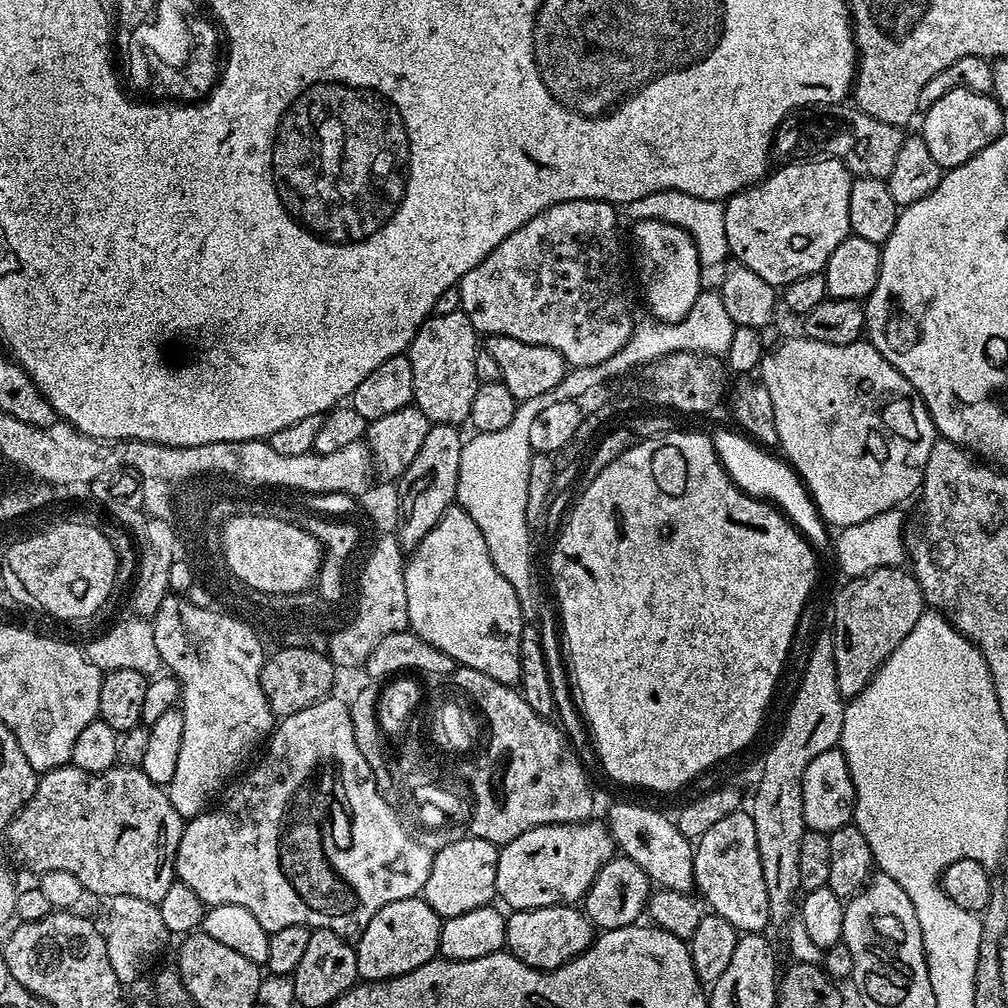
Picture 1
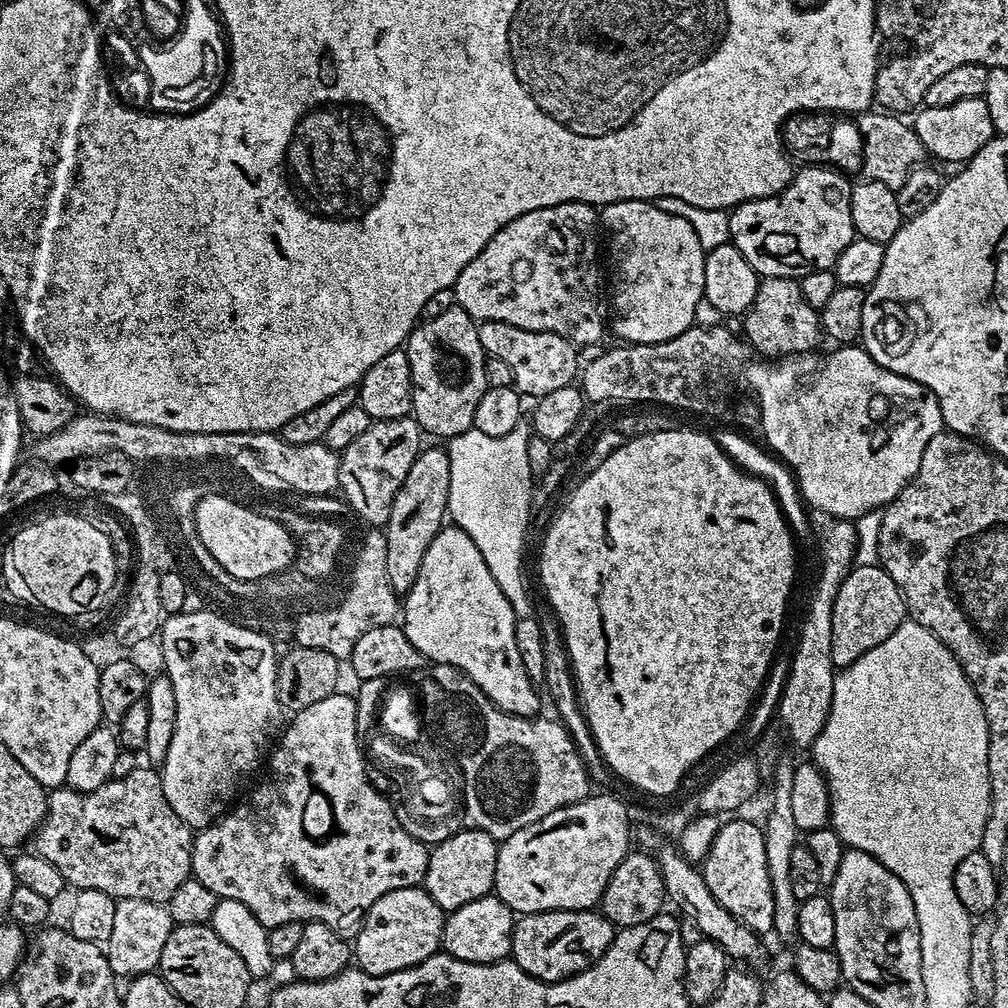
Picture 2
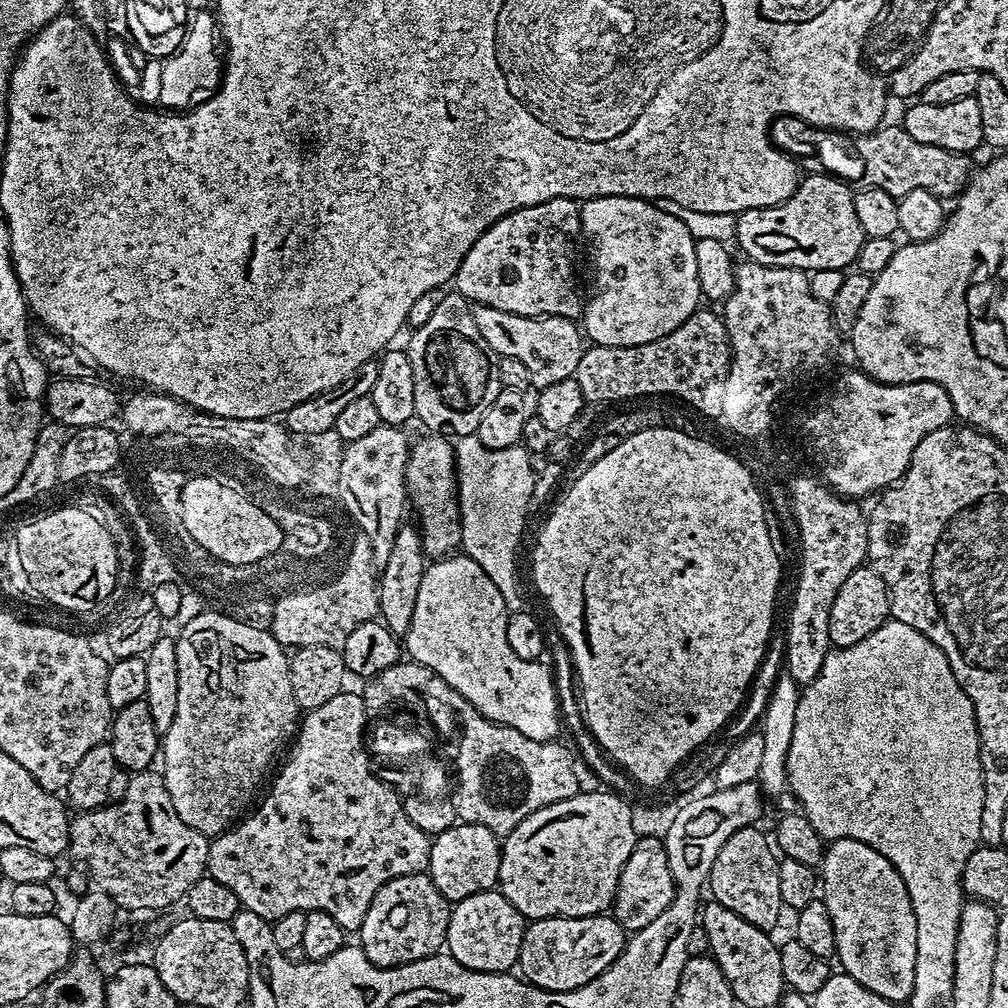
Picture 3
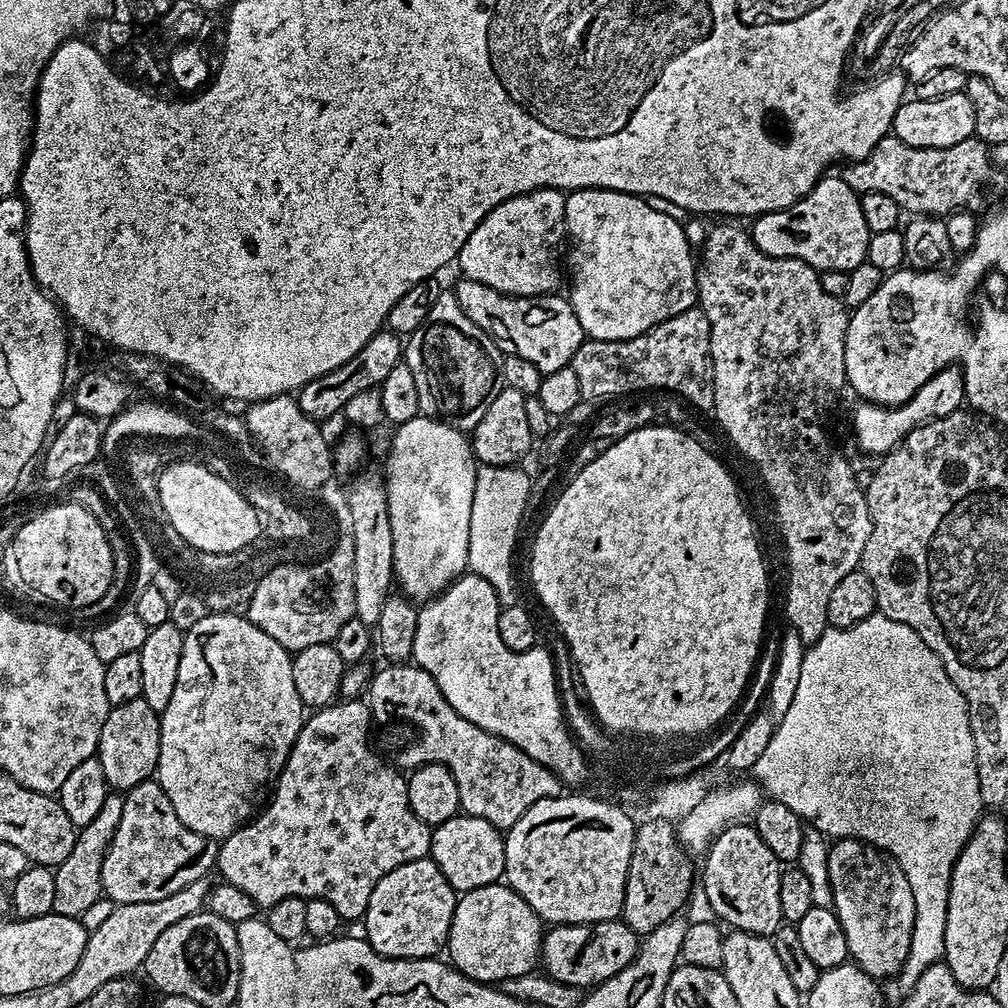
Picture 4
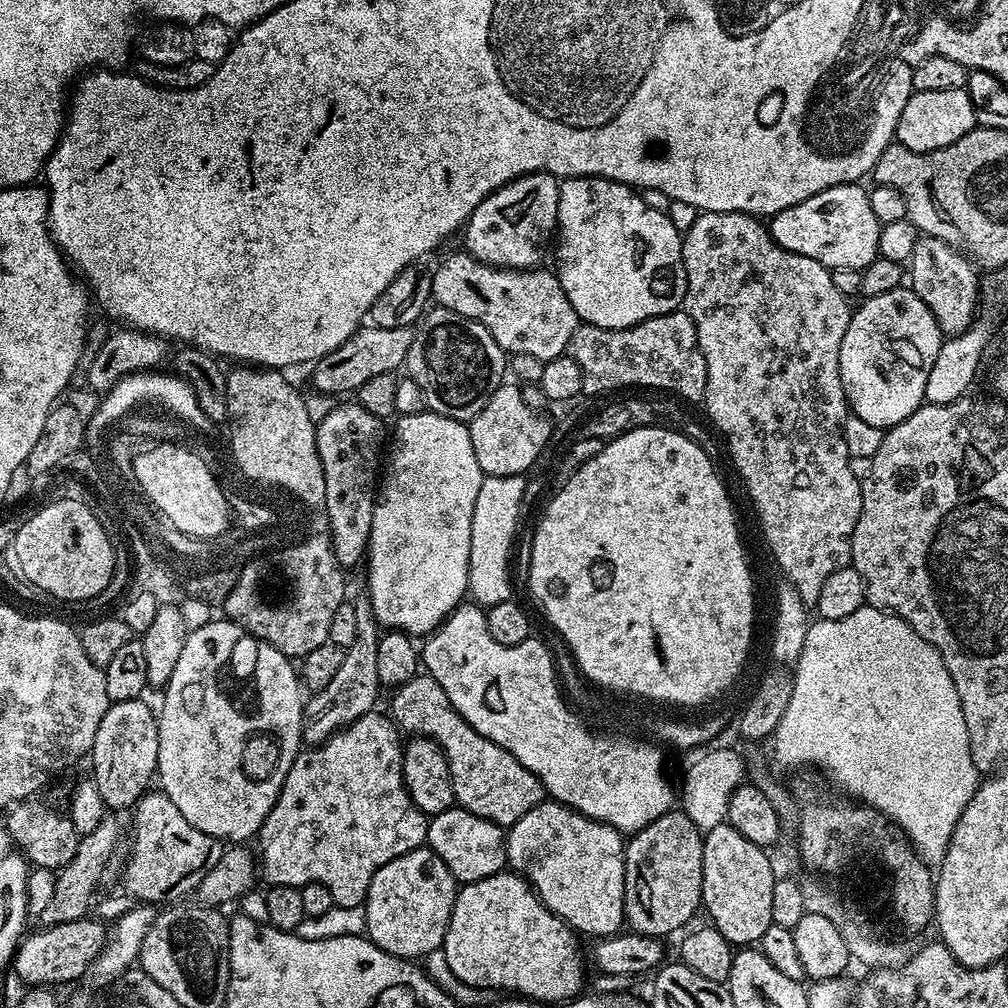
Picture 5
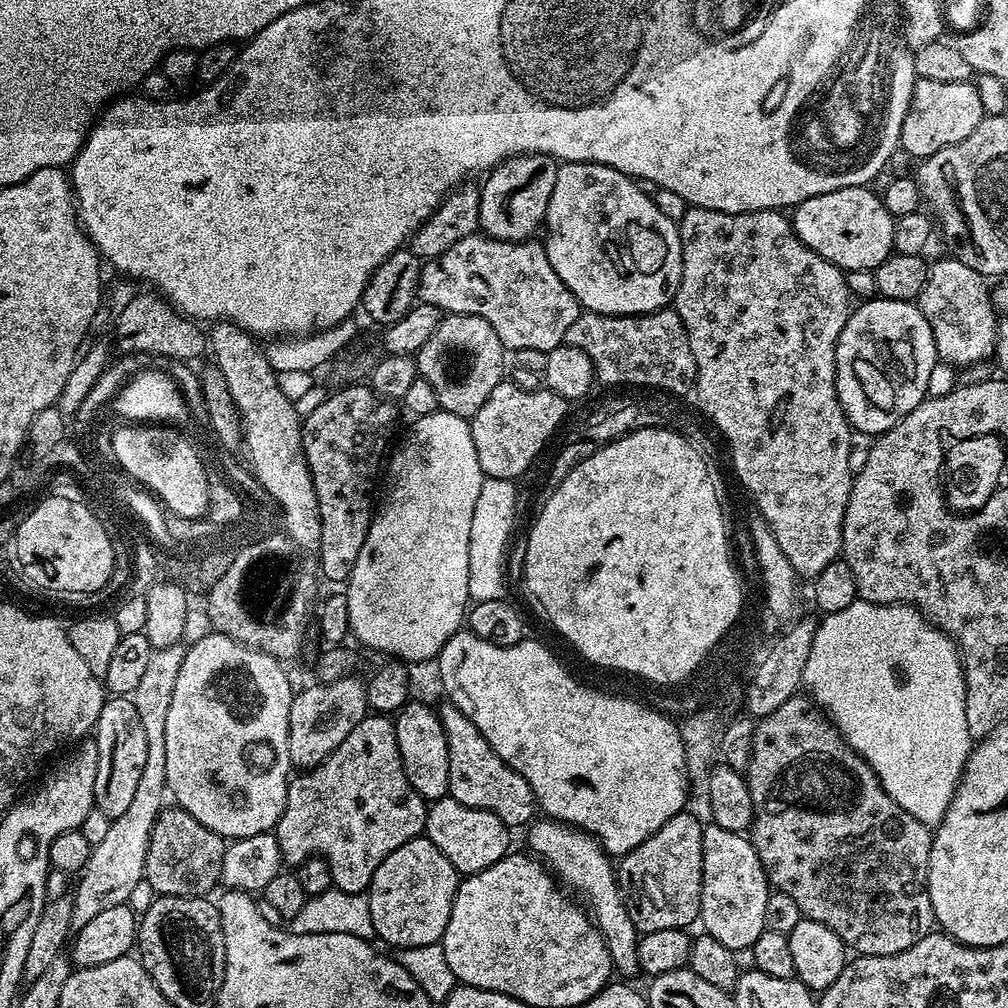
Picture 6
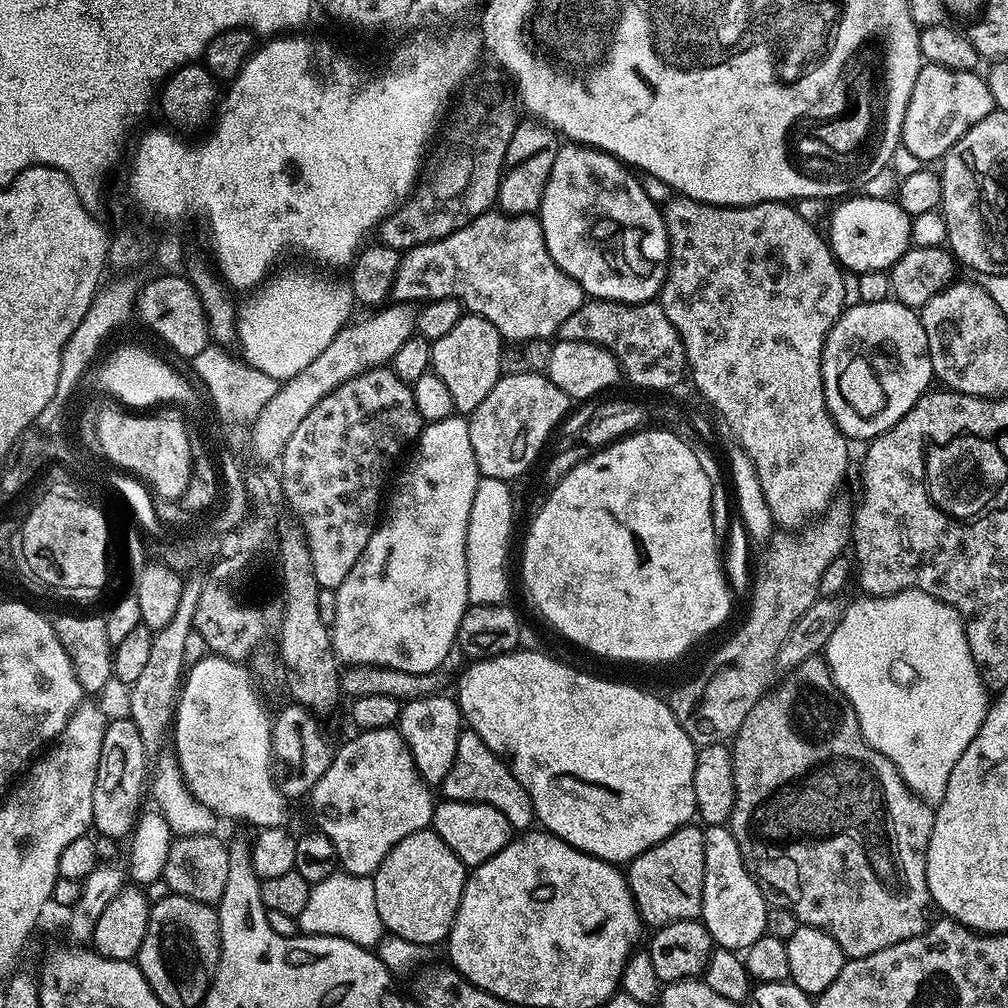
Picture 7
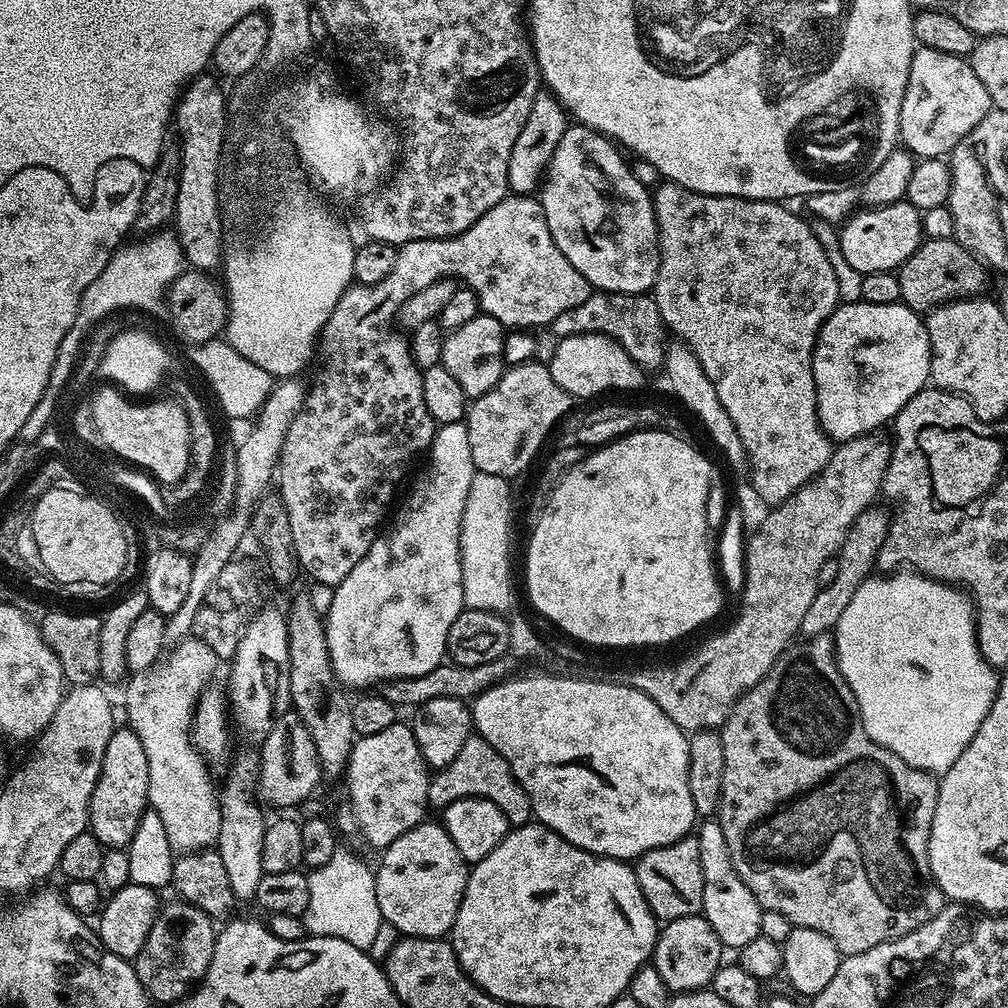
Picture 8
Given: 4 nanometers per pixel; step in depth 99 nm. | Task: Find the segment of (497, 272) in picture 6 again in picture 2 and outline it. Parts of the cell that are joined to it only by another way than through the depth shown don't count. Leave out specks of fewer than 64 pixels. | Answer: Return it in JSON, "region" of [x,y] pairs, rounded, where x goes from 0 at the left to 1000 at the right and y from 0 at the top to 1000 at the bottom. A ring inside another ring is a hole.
{"region":[[[485,317],[479,318],[475,326],[476,338],[481,350],[490,355],[498,355],[498,359],[506,363],[508,384],[516,390],[517,394],[535,395],[572,376],[573,366],[577,361],[577,357],[571,354],[572,342],[566,341],[553,329],[518,327],[502,319],[486,319]]]}

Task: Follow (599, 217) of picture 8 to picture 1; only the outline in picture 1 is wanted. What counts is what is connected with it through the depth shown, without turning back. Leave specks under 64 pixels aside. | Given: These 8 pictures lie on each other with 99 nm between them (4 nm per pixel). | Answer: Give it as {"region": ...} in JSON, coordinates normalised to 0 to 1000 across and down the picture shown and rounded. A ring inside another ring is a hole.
{"region":[[[633,218],[626,223],[627,238],[631,241],[631,258],[635,261],[635,266],[639,271],[636,272],[635,278],[639,281],[639,298],[643,301],[643,306],[651,317],[660,321],[669,321],[674,317],[681,315],[685,306],[688,304],[689,298],[696,289],[694,283],[694,253],[688,244],[686,234],[683,230],[677,228],[668,222],[662,222],[656,218]]]}

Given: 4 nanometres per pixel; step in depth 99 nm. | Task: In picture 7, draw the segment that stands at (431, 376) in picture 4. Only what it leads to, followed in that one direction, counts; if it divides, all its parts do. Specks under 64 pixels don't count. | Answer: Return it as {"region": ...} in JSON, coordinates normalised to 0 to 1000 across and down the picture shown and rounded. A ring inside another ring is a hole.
{"region":[[[457,313],[450,327],[438,331],[438,335],[428,338],[427,367],[438,377],[446,389],[449,406],[456,411],[466,411],[490,387],[495,379],[495,355],[498,348],[498,334],[490,322],[477,313]]]}

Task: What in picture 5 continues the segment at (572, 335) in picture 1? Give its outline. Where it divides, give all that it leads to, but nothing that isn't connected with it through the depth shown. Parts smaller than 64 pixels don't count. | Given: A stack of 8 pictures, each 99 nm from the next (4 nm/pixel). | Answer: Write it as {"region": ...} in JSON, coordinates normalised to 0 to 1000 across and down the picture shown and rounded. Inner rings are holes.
{"region":[[[527,171],[510,177],[490,188],[466,212],[458,227],[459,245],[464,253],[487,266],[528,268],[540,254],[544,237],[549,237],[554,223],[556,179],[544,171]]]}

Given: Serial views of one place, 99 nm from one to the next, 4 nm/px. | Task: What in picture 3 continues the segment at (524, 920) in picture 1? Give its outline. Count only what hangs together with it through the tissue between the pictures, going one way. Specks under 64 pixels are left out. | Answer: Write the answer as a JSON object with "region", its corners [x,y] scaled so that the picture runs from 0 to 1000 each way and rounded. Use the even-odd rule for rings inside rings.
{"region":[[[606,907],[594,909],[545,909],[527,914],[520,923],[513,952],[517,969],[543,984],[564,984],[589,974],[617,946],[624,926]]]}

